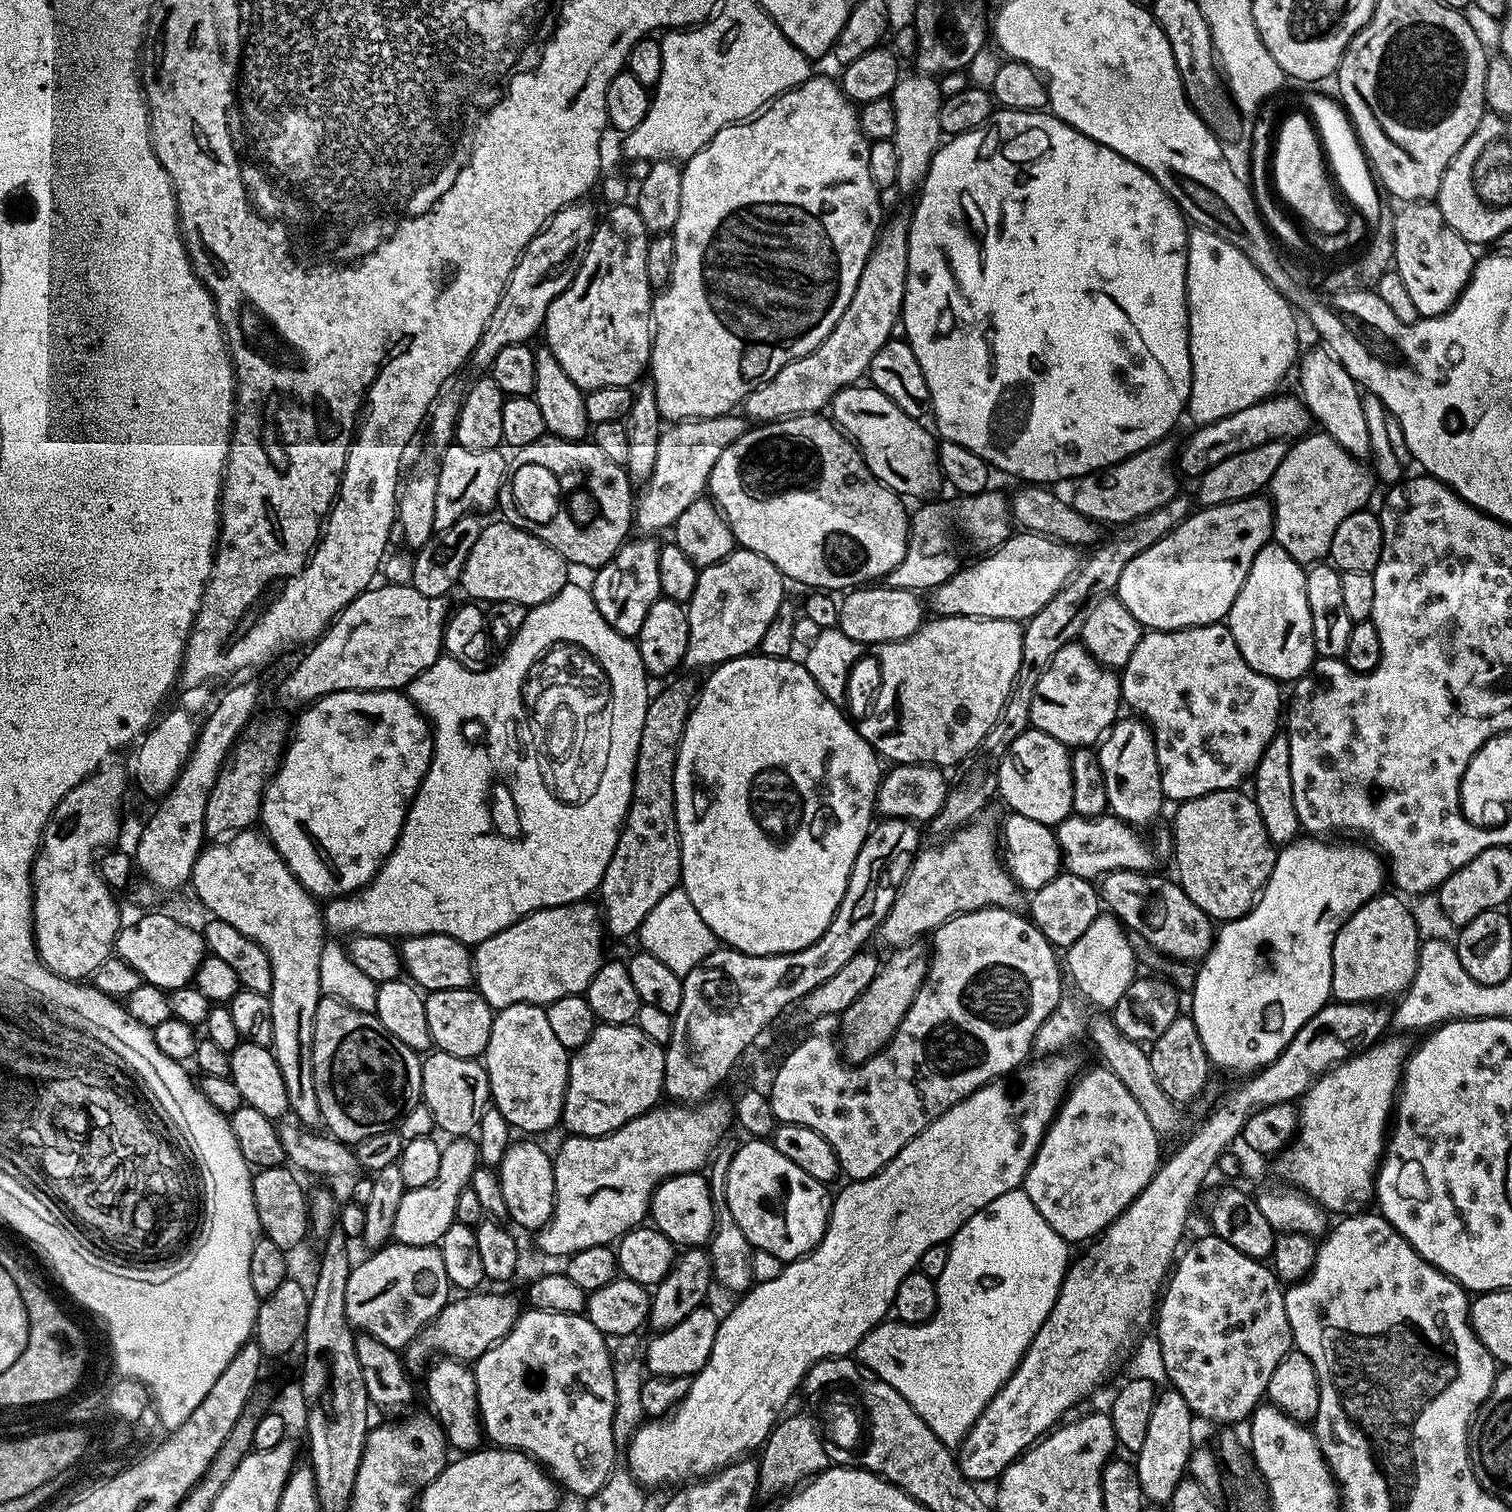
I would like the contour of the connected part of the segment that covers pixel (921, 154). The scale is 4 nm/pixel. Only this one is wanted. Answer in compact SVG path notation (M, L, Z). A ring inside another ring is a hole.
M923 74L911 75L901 75L890 97L896 123L896 132L891 141L898 150L896 188L899 191L915 193L924 183L930 162L942 143L940 108L944 105L944 97L940 95L939 83L933 77Z

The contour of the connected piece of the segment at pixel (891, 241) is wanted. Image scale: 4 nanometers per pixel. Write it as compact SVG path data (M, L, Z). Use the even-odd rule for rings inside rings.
M907 215L896 216L880 230L876 237L876 244L866 258L866 266L862 266L862 278L858 278L858 286L854 290L854 298L850 298L850 306L846 306L842 318L826 334L826 338L810 354L782 366L774 378L758 386L744 400L742 412L749 421L771 422L785 420L791 416L807 416L819 413L831 405L833 398L843 388L859 385L867 377L870 362L874 362L874 354L882 350L882 346L893 339L898 321L904 311L904 295L906 294L906 274L908 273L908 226L910 220Z

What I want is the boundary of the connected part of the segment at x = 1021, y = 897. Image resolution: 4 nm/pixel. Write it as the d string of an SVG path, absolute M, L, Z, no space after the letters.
M977 818L959 828L951 836L941 839L937 848L921 847L912 861L906 878L896 891L894 902L880 924L878 940L888 947L888 950L903 948L917 938L924 938L940 927L950 918L961 916L963 912L973 912L983 908L1008 908L1012 912L1020 912L1025 907L1026 896L1017 889L1016 883L1008 869L1004 867L1001 853L998 851L998 828L985 818Z

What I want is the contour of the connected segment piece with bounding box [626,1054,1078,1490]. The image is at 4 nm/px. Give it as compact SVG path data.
M1053 1054L1033 1059L1019 1069L1020 1084L993 1082L982 1086L974 1094L970 1094L962 1102L950 1106L950 1110L946 1110L941 1116L934 1118L934 1122L930 1122L930 1126L926 1126L926 1130L922 1130L922 1134L910 1138L910 1142L906 1142L906 1146L902 1146L902 1150L898 1150L898 1154L894 1154L894 1158L881 1172L865 1180L845 1183L845 1188L840 1193L835 1193L832 1201L832 1212L828 1216L826 1234L822 1238L822 1242L818 1242L818 1246L808 1255L787 1261L781 1267L778 1278L753 1283L752 1287L737 1299L740 1301L728 1313L723 1313L718 1326L718 1334L714 1338L714 1350L710 1350L710 1358L706 1362L706 1366L702 1366L702 1370L691 1377L692 1385L688 1393L663 1419L645 1419L632 1439L628 1441L626 1445L626 1451L628 1451L626 1468L627 1471L631 1472L632 1477L645 1489L651 1490L651 1488L658 1487L659 1484L672 1484L675 1480L692 1482L697 1478L710 1476L713 1472L726 1467L727 1464L735 1464L737 1460L755 1453L768 1439L769 1434L781 1419L782 1413L785 1411L783 1408L787 1406L788 1399L796 1391L801 1391L804 1375L812 1369L813 1364L835 1356L851 1357L859 1346L860 1339L870 1329L885 1323L887 1316L884 1315L889 1315L892 1312L894 1294L898 1294L898 1286L902 1283L902 1278L906 1278L906 1274L917 1271L922 1254L926 1254L926 1250L930 1250L930 1246L938 1246L951 1241L952 1235L971 1216L978 1214L978 1210L982 1206L994 1202L994 1198L999 1198L1001 1194L1006 1194L1023 1185L1028 1168L1032 1165L1032 1159L1036 1156L1038 1146L1042 1142L1042 1138L1048 1133L1048 1128L1052 1124L1053 1118L1056 1117L1056 1111L1063 1104L1068 1089L1077 1075L1076 1060L1072 1054Z

